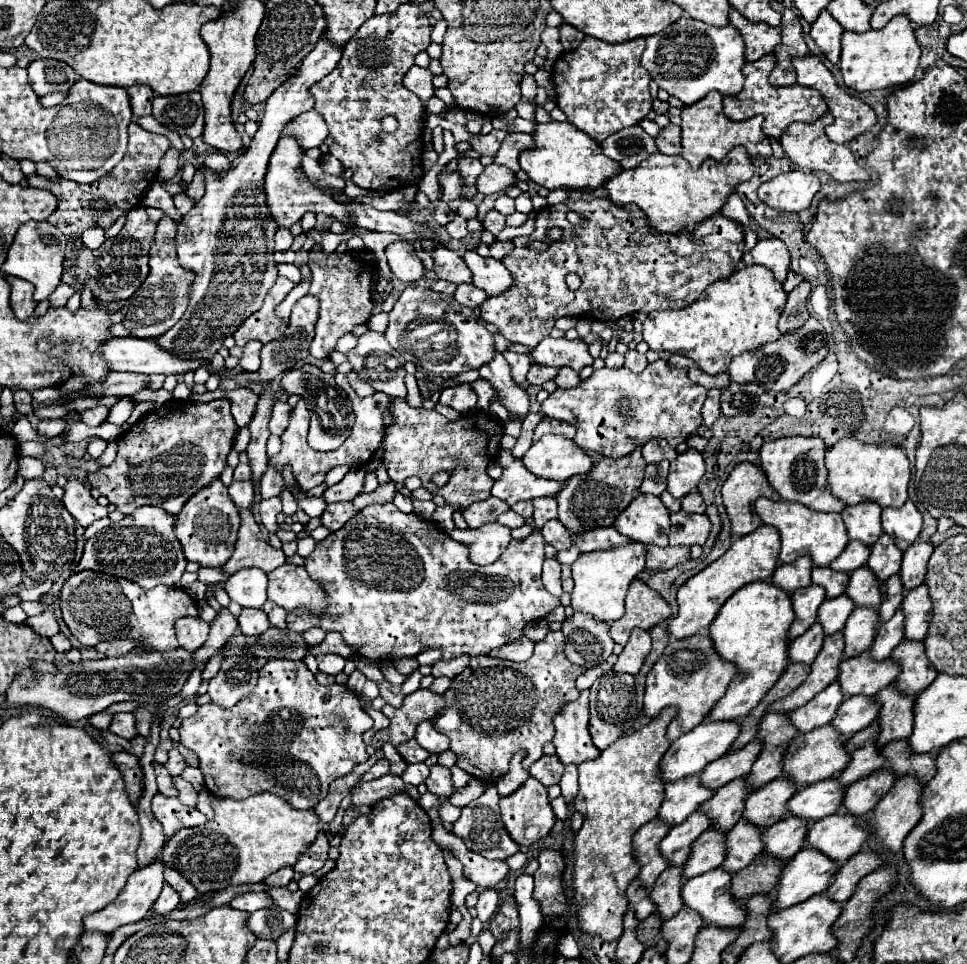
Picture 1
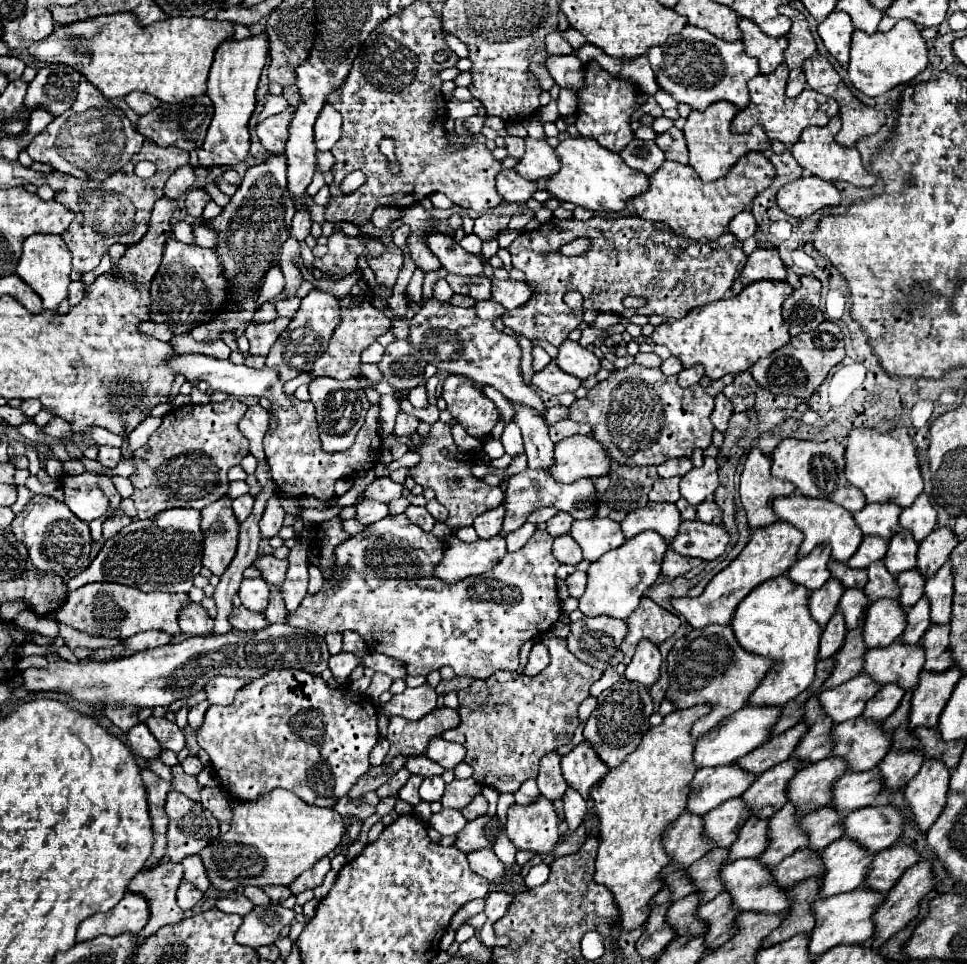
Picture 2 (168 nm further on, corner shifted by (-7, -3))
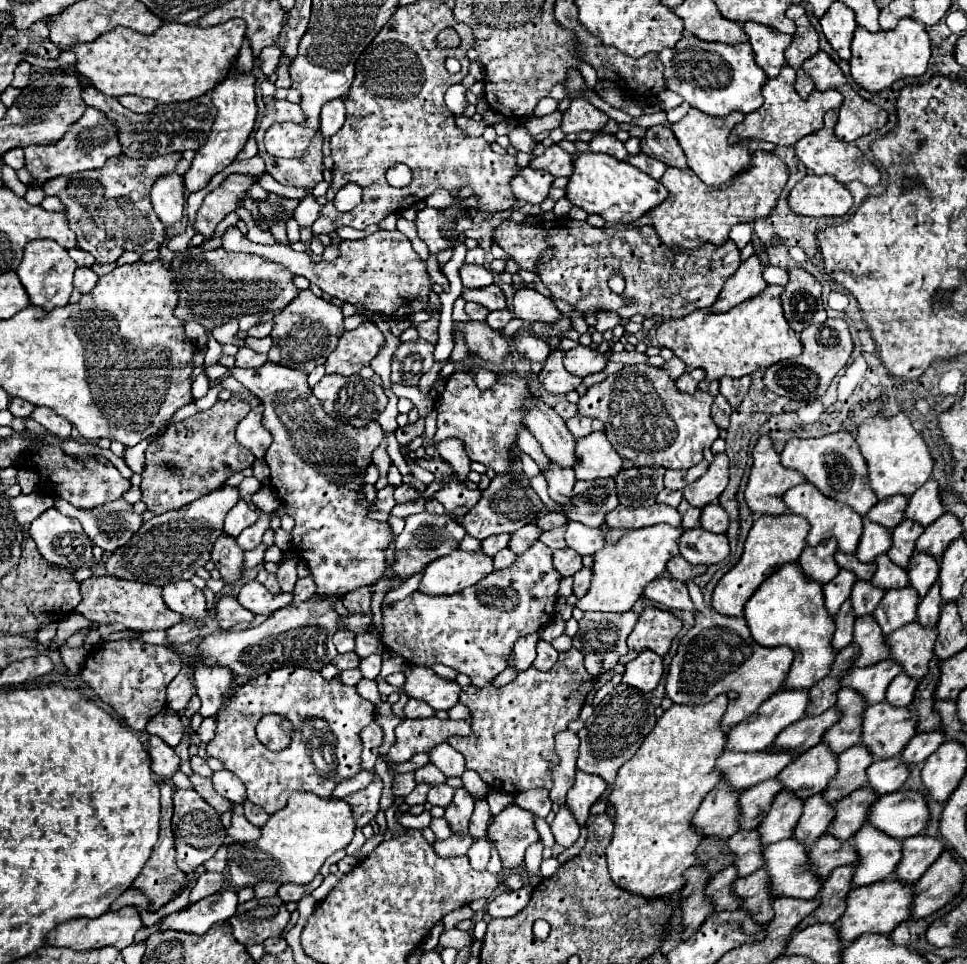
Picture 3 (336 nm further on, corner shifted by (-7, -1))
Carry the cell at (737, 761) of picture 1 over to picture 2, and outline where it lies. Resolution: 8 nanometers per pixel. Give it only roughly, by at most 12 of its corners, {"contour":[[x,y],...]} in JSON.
{"contour":[[801,721],[771,737],[737,765],[761,775],[793,757],[809,725]]}

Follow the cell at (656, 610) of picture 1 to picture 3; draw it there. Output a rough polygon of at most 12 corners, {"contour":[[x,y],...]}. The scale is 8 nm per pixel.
{"contour":[[657,607],[639,613],[625,665],[643,649],[665,655],[681,621]]}

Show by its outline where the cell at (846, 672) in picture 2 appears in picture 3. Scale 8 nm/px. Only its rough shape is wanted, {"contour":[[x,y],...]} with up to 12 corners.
{"contour":[[873,615],[857,617],[853,641],[861,649],[853,667],[889,657]]}

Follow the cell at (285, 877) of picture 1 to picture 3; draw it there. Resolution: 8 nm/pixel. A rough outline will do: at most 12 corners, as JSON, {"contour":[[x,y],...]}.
{"contour":[[257,883],[253,887],[257,899],[275,897],[277,883]]}

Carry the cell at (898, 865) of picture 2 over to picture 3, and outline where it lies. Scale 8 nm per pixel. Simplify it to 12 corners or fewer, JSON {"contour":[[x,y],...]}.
{"contour":[[915,835],[903,841],[895,879],[915,883],[945,845]]}

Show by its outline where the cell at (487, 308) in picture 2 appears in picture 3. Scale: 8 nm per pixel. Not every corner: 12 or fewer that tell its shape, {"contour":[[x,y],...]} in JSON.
{"contour":[[509,309],[491,311],[487,323],[503,329],[513,313]]}

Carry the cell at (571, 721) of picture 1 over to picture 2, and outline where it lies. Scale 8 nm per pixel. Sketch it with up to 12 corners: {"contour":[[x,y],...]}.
{"contour":[[585,741],[561,759],[567,785],[589,801],[609,771]]}

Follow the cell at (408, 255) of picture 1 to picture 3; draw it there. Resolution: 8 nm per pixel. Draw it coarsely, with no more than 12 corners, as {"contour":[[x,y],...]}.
{"contour":[[461,203],[417,211],[431,255],[451,249],[471,227]]}

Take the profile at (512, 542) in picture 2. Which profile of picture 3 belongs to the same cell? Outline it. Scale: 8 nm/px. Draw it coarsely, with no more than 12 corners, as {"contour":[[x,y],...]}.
{"contour":[[509,547],[495,557],[495,569],[505,569],[515,561]]}

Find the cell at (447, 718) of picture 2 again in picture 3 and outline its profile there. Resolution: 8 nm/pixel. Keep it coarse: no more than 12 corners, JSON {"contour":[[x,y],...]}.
{"contour":[[403,719],[391,763],[431,751],[451,735],[469,735],[469,721]]}

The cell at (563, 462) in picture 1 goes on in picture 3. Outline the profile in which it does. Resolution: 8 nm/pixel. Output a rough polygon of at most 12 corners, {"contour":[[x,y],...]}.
{"contour":[[605,433],[575,441],[577,479],[615,477],[623,459]]}

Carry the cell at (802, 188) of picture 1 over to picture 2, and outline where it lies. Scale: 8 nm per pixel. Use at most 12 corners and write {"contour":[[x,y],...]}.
{"contour":[[801,177],[777,193],[791,217],[837,207],[833,183]]}

